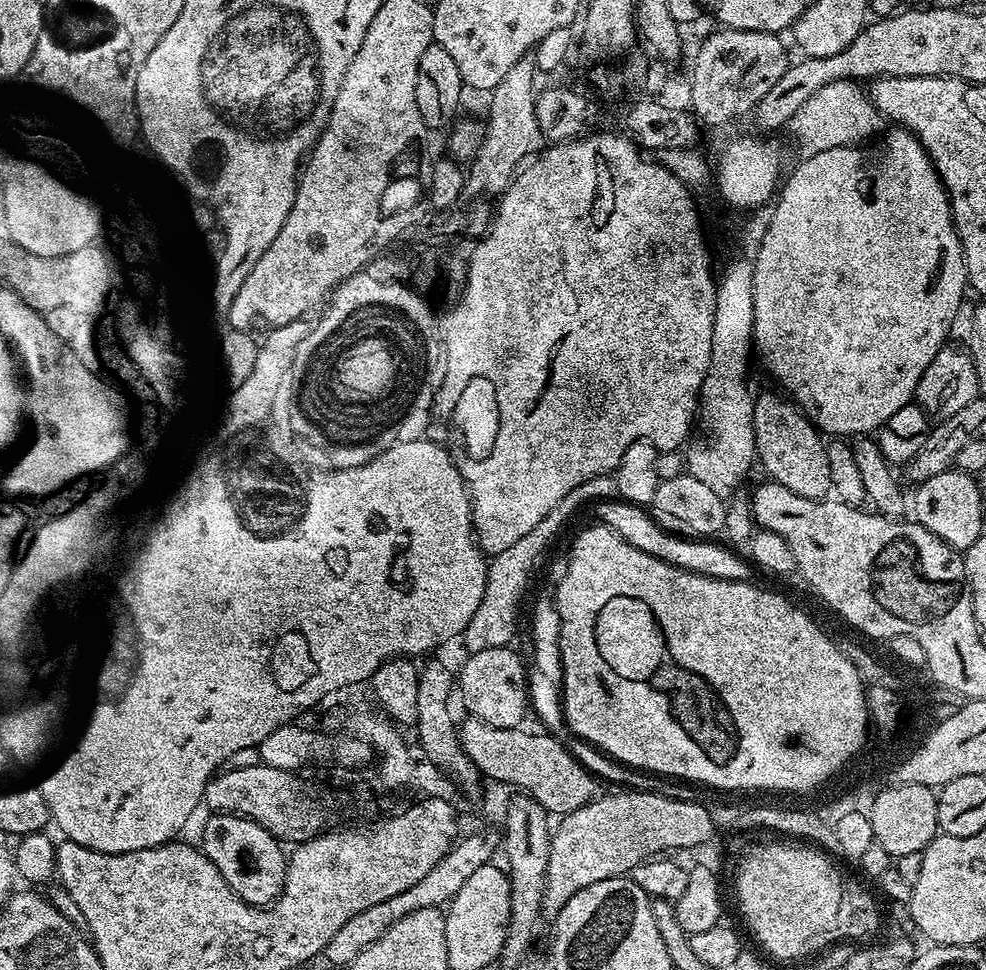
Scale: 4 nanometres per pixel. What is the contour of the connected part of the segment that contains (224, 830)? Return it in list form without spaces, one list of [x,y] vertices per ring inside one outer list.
[[[225,812],[212,814],[204,824],[202,850],[218,866],[222,878],[242,898],[242,902],[253,908],[267,908],[280,899],[288,877],[288,856],[281,841],[258,822],[245,816],[231,816]]]

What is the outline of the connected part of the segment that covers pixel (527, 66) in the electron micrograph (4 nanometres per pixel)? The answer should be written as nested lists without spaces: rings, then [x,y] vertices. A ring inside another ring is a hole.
[[[529,54],[517,62],[514,70],[510,70],[510,74],[506,74],[506,78],[502,78],[502,82],[498,82],[496,88],[491,89],[492,101],[489,102],[488,108],[492,111],[492,125],[486,128],[486,139],[471,161],[472,169],[467,169],[464,182],[465,197],[499,197],[512,185],[521,165],[545,147],[546,137],[536,117],[536,76],[538,77],[536,57]]]

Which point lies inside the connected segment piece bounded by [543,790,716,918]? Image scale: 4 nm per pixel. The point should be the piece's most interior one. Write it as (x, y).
(613, 835)

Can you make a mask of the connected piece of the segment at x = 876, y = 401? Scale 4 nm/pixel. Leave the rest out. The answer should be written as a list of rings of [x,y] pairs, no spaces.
[[[896,126],[896,127],[893,127],[893,128],[892,128],[892,129],[891,129],[891,130],[892,130],[892,131],[893,131],[893,132],[892,132],[892,133],[890,133],[890,134],[889,134],[889,136],[888,136],[888,137],[886,137],[886,138],[885,138],[885,140],[884,140],[884,141],[882,141],[882,142],[881,142],[881,144],[880,144],[880,145],[876,145],[876,142],[872,142],[872,143],[869,143],[869,144],[868,144],[868,145],[867,145],[867,146],[853,146],[853,147],[842,147],[842,148],[834,148],[834,149],[828,149],[828,150],[823,150],[823,152],[822,152],[822,153],[818,153],[818,154],[814,154],[814,155],[813,155],[813,156],[809,156],[809,157],[807,157],[807,158],[804,158],[804,159],[801,159],[801,160],[800,160],[800,161],[799,161],[799,162],[800,162],[800,163],[801,163],[801,164],[800,164],[800,165],[798,165],[798,166],[797,166],[797,168],[796,168],[796,169],[794,169],[794,170],[793,170],[793,172],[792,172],[792,173],[790,173],[790,174],[789,174],[789,176],[788,176],[788,173],[787,173],[787,176],[786,176],[786,179],[785,179],[785,180],[784,180],[784,181],[783,181],[783,183],[781,183],[781,184],[780,184],[780,185],[779,185],[779,188],[778,188],[778,195],[777,195],[777,196],[776,196],[776,197],[775,197],[775,200],[774,200],[774,205],[775,205],[775,204],[776,204],[776,209],[774,209],[774,210],[773,210],[773,212],[772,212],[772,216],[771,216],[771,215],[769,215],[769,216],[768,216],[768,217],[767,217],[767,221],[768,221],[768,225],[767,225],[767,226],[766,226],[766,238],[762,238],[762,246],[761,246],[761,247],[760,247],[760,249],[759,249],[759,250],[758,250],[758,254],[757,254],[757,255],[756,255],[756,257],[754,257],[754,334],[753,334],[753,339],[754,339],[754,348],[755,348],[755,351],[756,351],[756,352],[757,352],[757,353],[758,353],[758,356],[759,356],[759,359],[760,359],[760,356],[761,356],[761,358],[762,358],[762,359],[764,359],[764,364],[765,364],[765,366],[766,366],[766,367],[768,367],[768,372],[769,372],[769,374],[770,374],[770,375],[772,375],[772,376],[773,376],[773,378],[774,378],[774,379],[776,379],[776,380],[777,380],[777,382],[778,382],[778,383],[780,383],[780,384],[781,384],[781,386],[780,386],[780,385],[779,385],[779,387],[780,387],[780,388],[781,388],[781,389],[783,389],[783,391],[784,391],[784,392],[785,392],[785,393],[787,393],[787,395],[788,395],[788,396],[789,396],[789,397],[791,397],[791,399],[792,399],[792,400],[793,400],[793,401],[795,401],[795,403],[797,403],[797,404],[799,404],[799,405],[800,405],[800,407],[801,407],[801,408],[803,408],[803,409],[804,409],[804,413],[806,413],[806,414],[807,414],[807,415],[808,415],[808,418],[809,418],[809,420],[811,420],[811,421],[812,421],[812,423],[813,423],[813,424],[815,424],[815,425],[816,425],[816,427],[817,427],[817,428],[819,428],[819,429],[820,429],[820,431],[821,431],[821,433],[823,433],[823,435],[824,435],[824,436],[825,436],[825,437],[828,437],[828,438],[833,438],[833,437],[843,437],[843,438],[859,438],[859,437],[862,437],[862,436],[867,436],[867,435],[869,435],[869,434],[872,434],[872,433],[875,433],[875,432],[876,432],[876,431],[877,431],[877,430],[879,430],[879,428],[880,428],[880,427],[882,427],[882,426],[883,426],[883,425],[884,425],[884,423],[885,423],[885,422],[887,422],[887,421],[888,421],[888,419],[890,419],[890,417],[892,417],[892,415],[894,415],[894,414],[895,414],[895,412],[896,412],[896,411],[898,411],[898,410],[902,410],[902,406],[906,406],[906,405],[907,405],[907,404],[910,404],[910,403],[913,403],[913,400],[914,400],[914,397],[915,397],[915,394],[916,394],[916,387],[917,387],[917,386],[918,386],[918,384],[919,384],[919,379],[920,379],[920,378],[922,378],[922,376],[923,376],[923,375],[924,375],[924,374],[925,374],[925,372],[926,372],[926,368],[927,368],[927,367],[928,367],[928,366],[930,366],[930,364],[931,364],[931,363],[932,363],[932,361],[934,361],[934,358],[935,358],[935,355],[936,355],[936,354],[938,354],[938,352],[939,352],[939,351],[940,351],[940,350],[942,350],[942,348],[943,348],[943,347],[944,347],[944,345],[946,345],[946,344],[948,344],[948,343],[949,343],[949,340],[950,340],[950,337],[948,337],[948,335],[950,335],[950,334],[951,334],[951,332],[952,332],[952,323],[954,323],[954,322],[955,322],[955,320],[956,320],[956,315],[958,315],[958,314],[959,314],[959,312],[960,312],[960,303],[962,303],[962,302],[963,302],[963,300],[964,300],[964,291],[965,291],[965,292],[966,292],[966,293],[967,293],[967,292],[968,292],[968,291],[969,291],[969,288],[970,288],[970,285],[969,285],[969,282],[968,282],[968,267],[967,267],[967,266],[966,266],[966,262],[965,262],[965,261],[964,261],[964,251],[963,251],[963,250],[962,250],[962,242],[961,242],[961,241],[960,241],[960,239],[959,239],[959,238],[958,238],[958,230],[957,230],[957,229],[956,229],[956,227],[955,227],[955,226],[954,226],[954,218],[953,218],[953,217],[952,217],[952,207],[951,207],[951,206],[950,206],[950,202],[949,202],[949,201],[948,201],[948,191],[946,191],[946,190],[945,190],[945,189],[944,189],[944,183],[942,183],[942,182],[941,182],[941,180],[940,180],[940,174],[939,174],[939,172],[937,172],[937,170],[936,170],[936,167],[935,167],[935,166],[933,166],[933,164],[932,164],[932,159],[930,159],[930,158],[929,158],[929,157],[928,157],[928,155],[927,155],[927,154],[926,154],[926,150],[925,150],[925,149],[924,149],[924,147],[923,147],[923,146],[922,146],[922,145],[921,145],[921,144],[920,144],[920,143],[919,143],[919,142],[918,142],[918,138],[917,138],[917,137],[916,137],[916,135],[914,135],[914,134],[913,134],[913,133],[912,133],[912,132],[909,132],[909,131],[908,131],[908,129],[906,129],[906,128],[902,128],[902,127],[899,127],[899,126]]]

